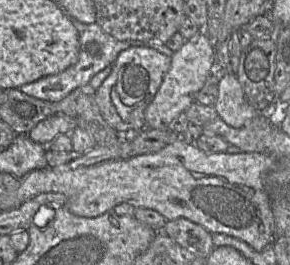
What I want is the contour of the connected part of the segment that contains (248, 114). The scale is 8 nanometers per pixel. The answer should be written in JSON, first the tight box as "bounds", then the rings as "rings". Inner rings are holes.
{"bounds":[215,72,260,128],"rings":[[[224,72],[219,83],[219,95],[215,103],[218,116],[229,126],[241,128],[260,113],[247,101],[243,88],[234,73]]]}

